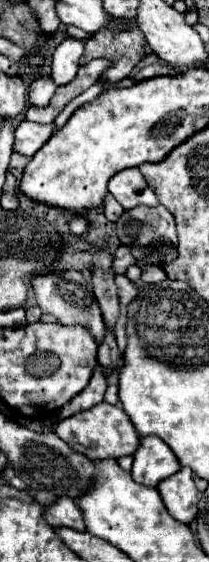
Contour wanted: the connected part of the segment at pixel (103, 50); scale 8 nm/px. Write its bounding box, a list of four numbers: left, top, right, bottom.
[81,25,145,83]

